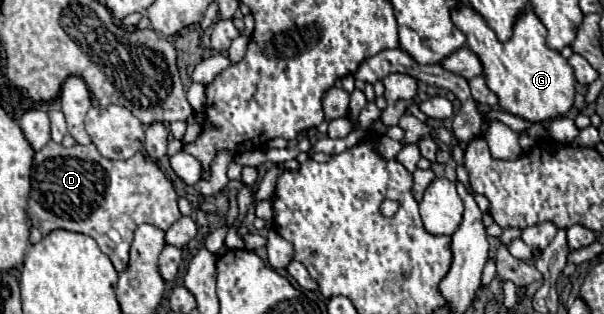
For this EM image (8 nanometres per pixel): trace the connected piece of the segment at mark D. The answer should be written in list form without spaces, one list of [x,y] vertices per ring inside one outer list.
[[[53,140],[33,158],[27,214],[43,236],[57,228],[91,236],[101,252],[109,256],[117,272],[127,268],[137,226],[153,224],[167,230],[181,218],[173,184],[151,158],[143,156],[143,152],[137,152],[129,160],[109,160],[101,156],[95,144],[65,148]]]

